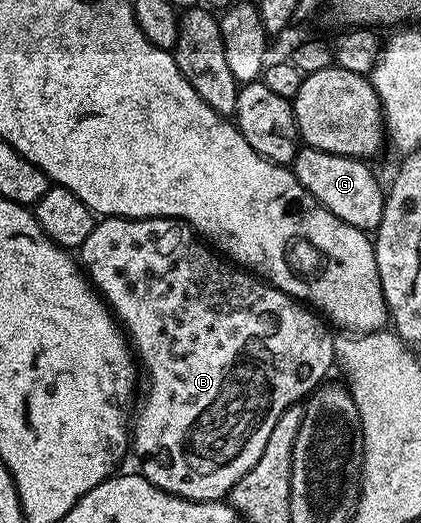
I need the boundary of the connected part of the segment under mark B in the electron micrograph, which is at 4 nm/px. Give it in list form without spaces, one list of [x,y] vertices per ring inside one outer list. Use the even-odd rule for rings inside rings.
[[[103,217],[92,228],[88,240],[84,240],[80,248],[81,269],[125,330],[137,361],[144,371],[145,381],[146,378],[150,381],[146,386],[146,395],[138,406],[138,415],[135,418],[133,415],[132,418],[132,454],[138,457],[137,469],[143,478],[156,484],[156,488],[193,502],[216,502],[225,499],[230,489],[256,464],[256,460],[260,460],[268,444],[268,436],[272,436],[272,428],[276,428],[280,416],[289,406],[301,403],[323,385],[327,381],[326,373],[329,372],[330,365],[333,367],[336,362],[335,335],[331,327],[309,305],[299,302],[297,298],[291,298],[283,290],[278,290],[253,273],[231,264],[209,248],[211,249],[195,231],[176,218],[108,217]]]

